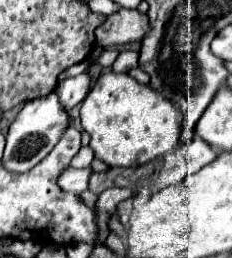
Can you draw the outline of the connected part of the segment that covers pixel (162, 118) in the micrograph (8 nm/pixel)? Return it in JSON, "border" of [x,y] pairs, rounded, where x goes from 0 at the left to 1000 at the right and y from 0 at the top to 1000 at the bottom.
{"border":[[[444,283],[349,407],[349,492],[392,523],[384,570],[470,647],[599,647],[659,624],[772,554],[763,430],[728,384],[642,329],[591,322],[556,283]]]}

